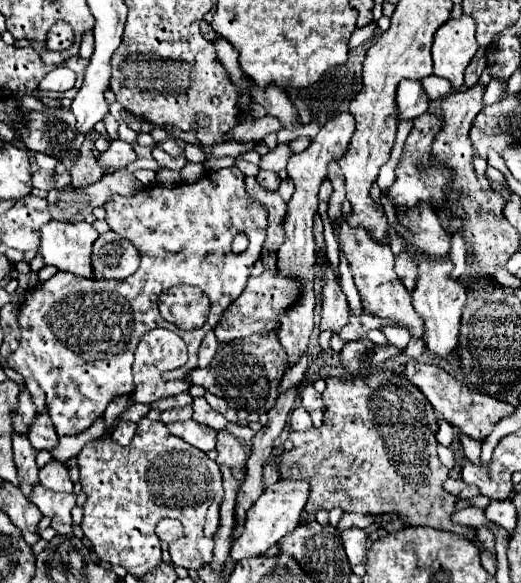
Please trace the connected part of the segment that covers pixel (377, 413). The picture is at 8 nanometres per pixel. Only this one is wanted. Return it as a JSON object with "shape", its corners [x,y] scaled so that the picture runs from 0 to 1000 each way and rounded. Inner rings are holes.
{"shape":[[[727,636],[701,647],[628,647],[620,688],[620,729],[582,743],[559,739],[562,770],[536,780],[543,822],[593,825],[593,883],[643,870],[716,887],[758,880],[777,887],[781,901],[820,901],[912,928],[916,914],[908,904],[866,894],[881,856],[850,839],[862,811],[839,784],[843,756],[835,746],[843,726],[835,705],[770,636]]]}

